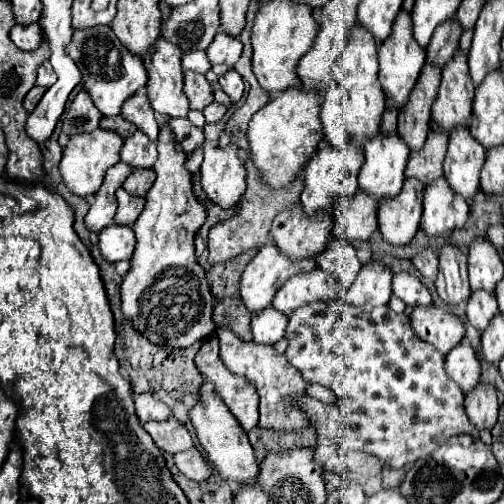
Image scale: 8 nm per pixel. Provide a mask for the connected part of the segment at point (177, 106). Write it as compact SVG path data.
M161 37L153 43L149 55L143 57L149 75L147 97L151 107L169 117L187 117L189 111L189 103L183 93L181 57L183 51Z

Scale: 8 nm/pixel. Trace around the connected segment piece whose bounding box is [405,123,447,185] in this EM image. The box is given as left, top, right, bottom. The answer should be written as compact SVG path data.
M431 123L425 145L419 151L411 151L405 175L421 179L425 185L431 183L433 179L443 175L445 153L447 153L447 135L439 127L435 127L435 123Z

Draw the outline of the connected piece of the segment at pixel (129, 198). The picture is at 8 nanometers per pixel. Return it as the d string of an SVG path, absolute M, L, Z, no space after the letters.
M123 187L115 193L117 195L117 213L113 217L113 221L117 225L133 225L137 221L137 217L141 215L143 207L145 207L145 197L137 197L137 195L129 195Z

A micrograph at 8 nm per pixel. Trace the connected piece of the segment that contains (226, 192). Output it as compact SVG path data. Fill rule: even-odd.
M235 143L225 147L205 147L201 187L213 203L225 209L237 205L245 193L245 175L247 171Z

